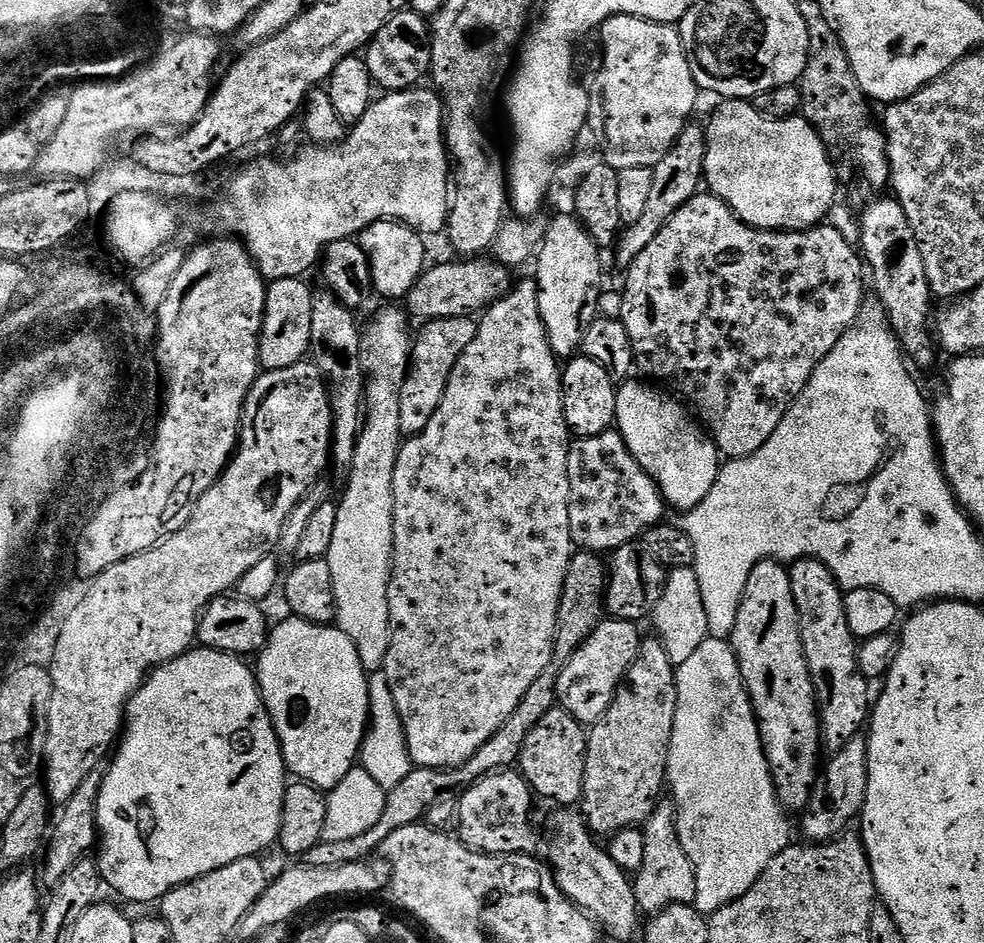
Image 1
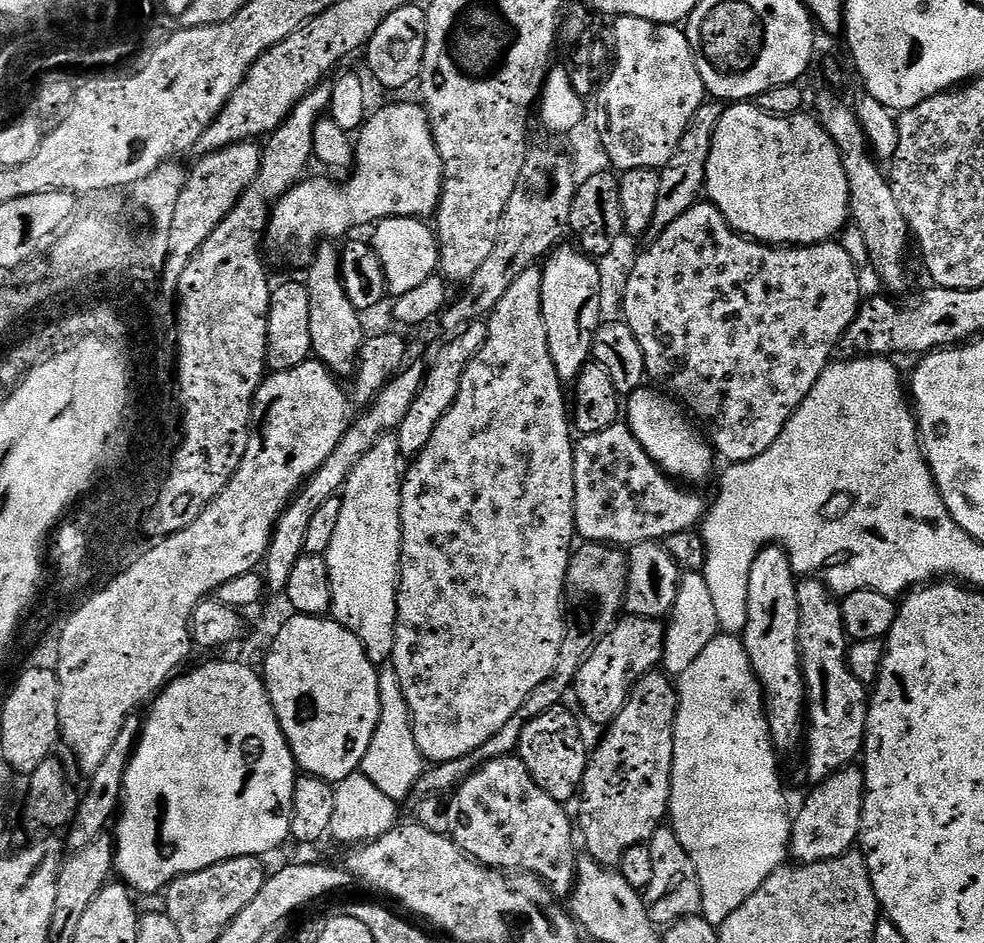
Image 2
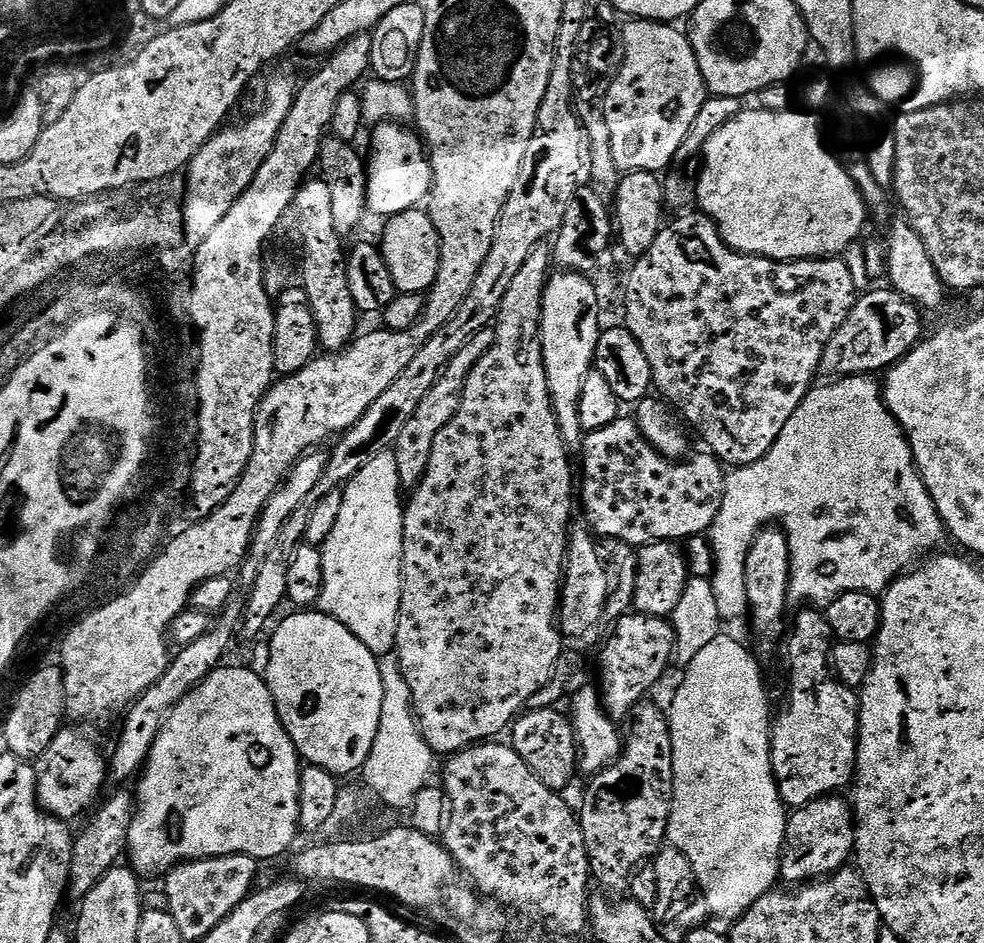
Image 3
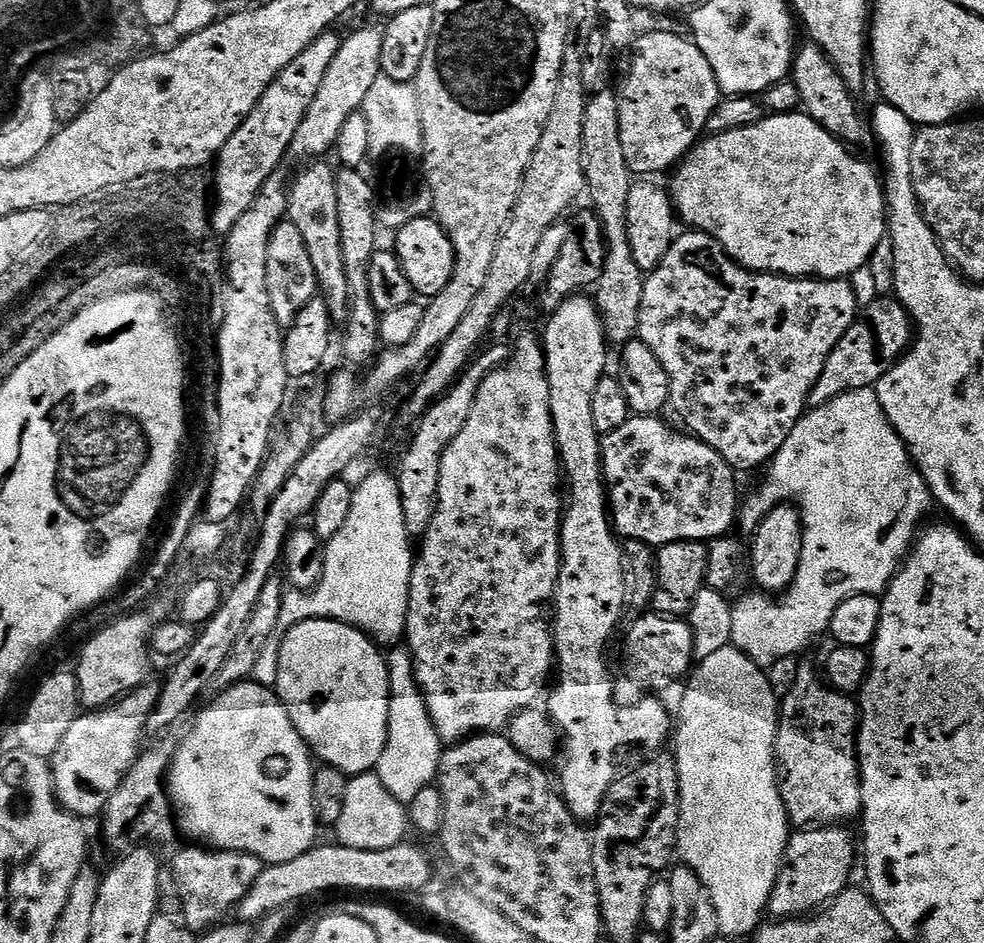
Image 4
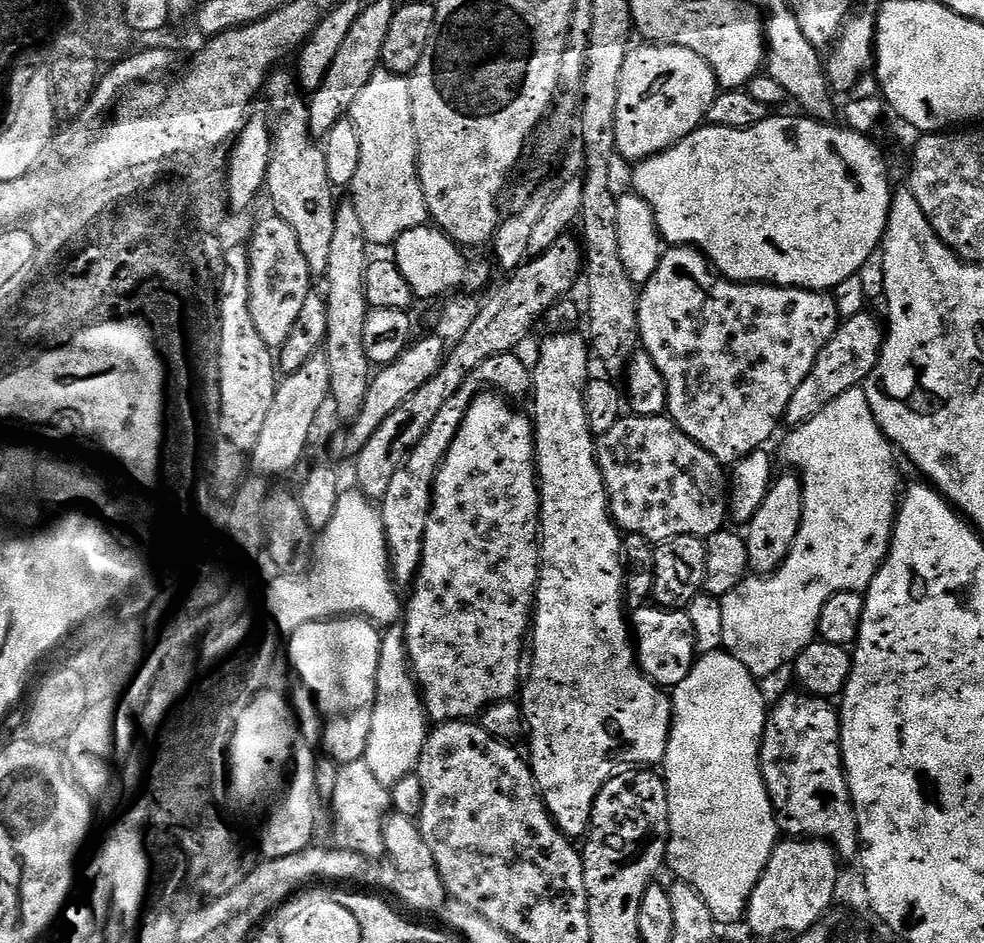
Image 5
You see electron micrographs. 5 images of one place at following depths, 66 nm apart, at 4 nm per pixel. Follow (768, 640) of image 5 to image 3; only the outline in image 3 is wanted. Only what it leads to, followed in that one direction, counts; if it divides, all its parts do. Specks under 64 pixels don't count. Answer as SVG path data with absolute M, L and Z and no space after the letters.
M871 375L845 376L835 382L826 383L828 385L825 388L813 387L808 397L798 406L798 410L794 410L790 422L786 422L782 434L778 434L778 442L774 442L774 446L770 446L768 453L758 462L733 467L727 473L728 481L726 482L726 494L722 498L722 510L710 529L710 539L712 549L715 552L716 564L711 584L716 598L718 614L724 622L730 623L740 619L743 615L745 617L749 613L747 599L739 598L740 600L735 600L730 594L733 592L735 584L737 587L737 584L744 579L745 562L749 550L752 548L752 543L769 526L779 525L784 535L788 537L788 545L792 555L792 581L788 583L791 599L793 601L809 600L812 603L809 605L812 606L827 606L847 592L883 593L901 573L911 569L917 562L923 561L929 554L935 553L939 549L936 547L943 540L946 540L944 523L926 490L926 486L922 482L920 472L916 468L916 459L912 456L912 448L908 445L908 437L900 429L900 423L894 418L894 414L888 408L888 405L884 403L884 393L881 385L877 381L875 384L874 380Z

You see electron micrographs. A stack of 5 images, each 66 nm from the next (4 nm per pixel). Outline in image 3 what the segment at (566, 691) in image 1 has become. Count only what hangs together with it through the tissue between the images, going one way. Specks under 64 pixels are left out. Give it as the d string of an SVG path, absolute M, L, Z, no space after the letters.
M633 611L615 621L616 629L612 637L604 644L604 653L600 656L600 684L602 704L613 721L620 722L624 715L631 713L645 699L644 696L664 676L664 671L673 663L676 646L675 630L663 616L643 616L641 612Z

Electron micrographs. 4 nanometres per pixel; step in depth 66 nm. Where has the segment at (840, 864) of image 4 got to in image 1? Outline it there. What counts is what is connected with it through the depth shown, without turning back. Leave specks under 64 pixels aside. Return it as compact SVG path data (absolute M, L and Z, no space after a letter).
M863 735L855 736L832 757L822 772L824 804L809 807L804 816L804 840L813 844L826 844L849 831L848 823L863 813L868 789L868 741Z

